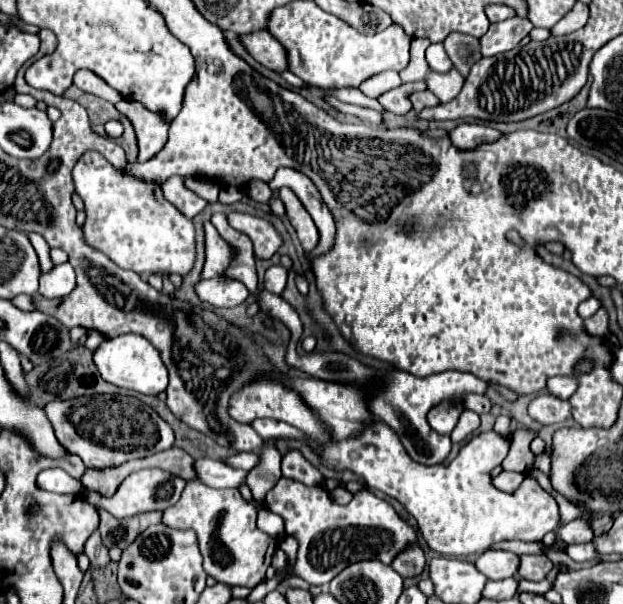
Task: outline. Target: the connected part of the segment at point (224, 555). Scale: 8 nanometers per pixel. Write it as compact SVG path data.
M189 481L181 499L169 507L163 513L163 523L175 529L193 529L197 533L199 539L199 547L201 547L201 555L203 555L203 569L207 571L207 575L211 575L215 581L225 583L229 587L255 587L265 579L265 571L271 565L271 557L277 549L277 541L273 537L269 537L267 533L259 531L257 525L257 503L249 503L241 497L239 489L211 489L205 487L201 481Z

